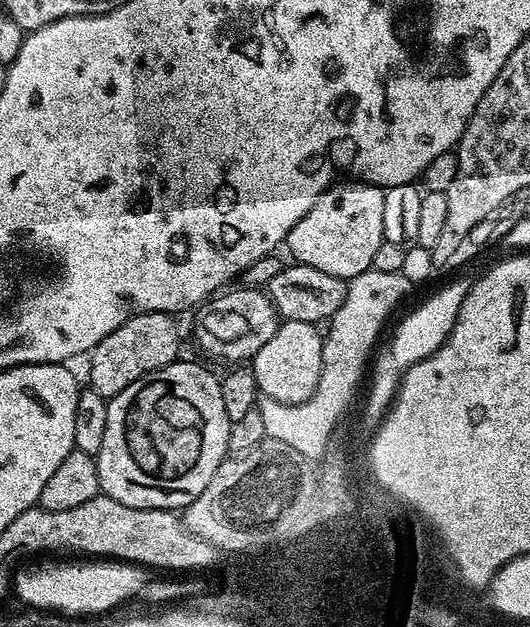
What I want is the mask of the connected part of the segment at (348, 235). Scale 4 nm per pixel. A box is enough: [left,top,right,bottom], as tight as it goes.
[286,183,384,279]

